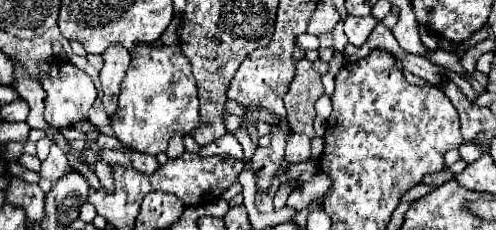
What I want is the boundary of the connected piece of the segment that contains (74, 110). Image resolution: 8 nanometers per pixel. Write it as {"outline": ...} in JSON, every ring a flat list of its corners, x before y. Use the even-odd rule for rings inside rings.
{"outline":[[55,59,51,65,51,71,41,79,41,85,47,93,47,97,45,97,45,121,49,123,49,127,65,129,65,127,73,127,79,121,87,121,87,113,89,113,91,105,95,103,97,89,85,71,77,69,73,63]]}

